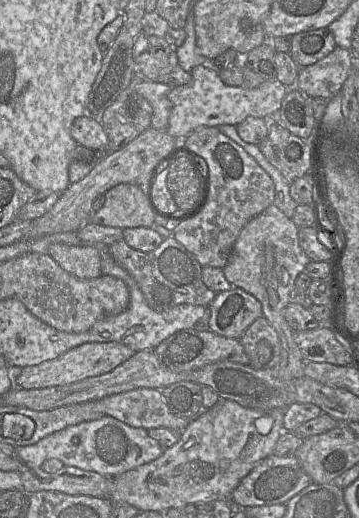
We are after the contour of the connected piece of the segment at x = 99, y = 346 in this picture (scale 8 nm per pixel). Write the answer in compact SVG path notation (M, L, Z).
M90 342L79 345L38 365L22 368L16 383L23 389L43 389L53 386L64 386L87 378L108 373L128 360L136 353L131 347L118 342Z

